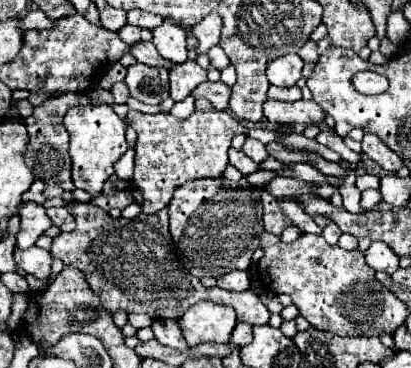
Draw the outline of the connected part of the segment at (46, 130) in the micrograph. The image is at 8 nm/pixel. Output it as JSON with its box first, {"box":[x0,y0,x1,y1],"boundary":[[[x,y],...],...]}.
{"box":[25,94,89,190],"boundary":[[[63,94],[59,98],[49,98],[35,108],[33,116],[25,120],[29,132],[29,148],[25,154],[27,166],[33,170],[35,178],[41,178],[45,184],[59,184],[63,190],[75,190],[71,180],[71,158],[69,158],[69,134],[63,126],[63,116],[71,106],[85,106],[89,98],[83,94]]]}

